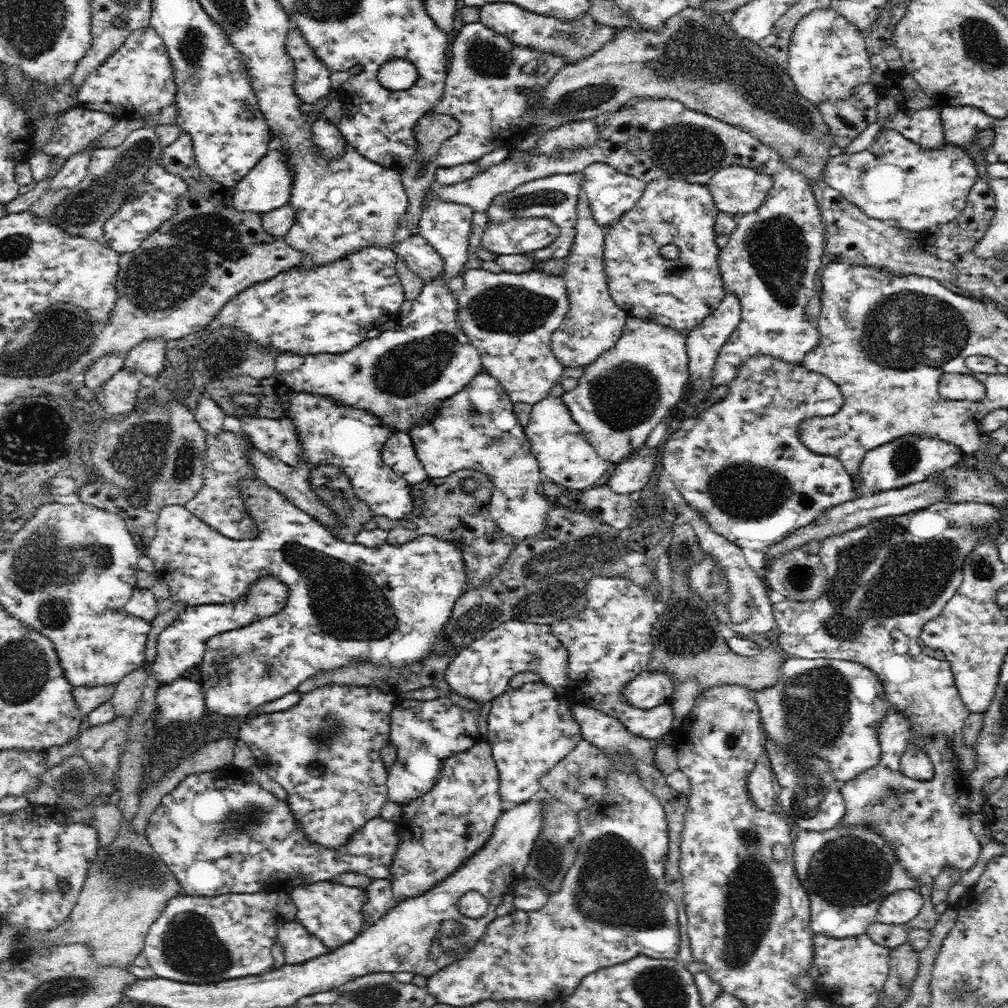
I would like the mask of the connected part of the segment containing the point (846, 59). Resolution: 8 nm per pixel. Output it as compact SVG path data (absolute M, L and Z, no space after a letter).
M831 6L816 8L804 15L794 27L787 58L787 71L797 91L817 105L824 100L848 99L857 87L868 83L872 75L871 57L864 38Z

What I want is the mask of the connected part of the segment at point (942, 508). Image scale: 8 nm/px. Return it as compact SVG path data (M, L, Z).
M937 502L928 508L872 520L836 537L823 538L818 555L828 577L824 592L814 601L782 600L773 604L775 624L780 626L776 644L786 654L800 659L838 659L866 665L866 668L877 674L889 704L906 713L912 731L918 737L948 737L955 752L957 767L968 777L968 782L971 771L976 768L976 751L965 746L962 728L971 713L961 700L950 662L924 655L920 649L919 636L921 628L929 620L940 616L945 604L961 585L966 556L978 544L976 530L988 528L990 536L1000 534L1000 511L990 504Z

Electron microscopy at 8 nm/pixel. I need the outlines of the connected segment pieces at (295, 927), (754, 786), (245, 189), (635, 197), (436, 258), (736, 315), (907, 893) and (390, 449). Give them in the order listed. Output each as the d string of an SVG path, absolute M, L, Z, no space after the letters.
M280 920L276 935L284 948L285 964L302 964L330 953L323 942L296 920Z
M762 752L756 764L754 764L752 772L748 774L746 782L746 789L748 789L756 807L767 814L772 813L772 807L778 802L778 795L774 791L772 772L769 770L770 767L771 763L768 755Z
M270 148L266 156L233 189L232 204L236 211L264 212L274 211L289 204L292 198L292 170L287 158L280 149Z
M605 162L589 164L581 174L581 189L588 198L596 223L604 229L615 224L628 210L634 208L647 188L646 182L635 176L622 174Z
M400 235L391 247L399 259L404 260L407 268L423 281L429 282L442 276L444 260L422 235Z
M728 292L710 316L687 336L689 379L706 380L713 376L716 357L741 322L741 303Z
M902 888L893 892L877 910L877 921L884 924L904 924L914 918L924 904L918 889Z
M397 431L390 436L382 447L381 457L384 464L390 466L398 476L405 478L411 485L418 484L427 477L408 431Z

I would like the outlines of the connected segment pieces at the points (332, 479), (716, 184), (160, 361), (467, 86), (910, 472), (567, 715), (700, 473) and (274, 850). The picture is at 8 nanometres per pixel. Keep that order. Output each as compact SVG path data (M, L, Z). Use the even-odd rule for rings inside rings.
M336 466L314 467L309 472L308 483L310 483L310 489L322 500L322 503L328 506L332 513L336 514L334 516L334 526L331 526L331 524L325 525L332 531L336 539L345 543L355 542L355 536L363 530L364 525L374 520L375 515L371 507L356 496L350 484L350 479L344 474L344 471L338 470Z
M730 165L713 174L707 188L718 212L741 217L756 211L764 203L772 189L772 180L772 176L758 169Z
M154 337L152 340L139 343L131 348L123 368L131 370L139 376L157 374L163 370L166 358L166 343L169 339Z
M480 20L464 24L452 42L443 96L431 111L450 115L460 123L458 132L441 144L439 166L478 161L484 153L502 146L515 151L515 144L529 134L532 120L539 117L539 111L534 110L545 107L541 96L545 86L567 64L565 56L513 44L507 36L494 32Z
M904 435L896 437L894 440L888 441L886 444L881 444L867 452L863 458L863 462L860 464L860 484L863 484L864 494L899 489L926 480L928 476L932 476L932 473L944 472L944 470L952 468L952 466L958 464L962 456L962 449L958 445L938 439L938 437L928 435Z
M542 681L524 684L522 688L516 690L509 687L491 703L492 708L487 719L487 741L492 746L493 759L499 770L499 794L504 806L516 806L543 792L541 778L582 742L582 732L577 720L573 718L573 703L567 704L565 698L561 698Z
M760 353L746 359L745 363L739 368L737 375L728 385L730 386L728 394L716 404L704 409L704 412L701 412L695 418L695 424L692 429L689 431L676 429L665 437L661 444L660 454L661 467L668 473L668 478L673 482L674 489L679 492L688 505L692 505L706 519L706 523L712 527L714 532L720 533L724 538L727 538L730 542L737 544L741 548L765 551L768 546L776 544L790 536L793 532L796 532L797 528L810 524L820 515L820 512L856 498L852 477L843 468L839 460L835 456L814 453L807 447L805 442L801 442L799 437L800 425L806 419L835 415L842 408L844 399L838 385L834 381L816 371L810 371L802 364L786 363L786 361L780 360L778 357Z
M233 762L222 766L220 769L216 768L216 770L212 770L212 772L200 772L199 774L185 776L172 792L164 796L160 805L152 814L150 821L148 821L145 835L150 841L154 852L164 860L173 874L176 875L178 882L181 884L182 894L209 897L228 893L253 893L262 891L267 893L291 893L297 886L309 885L320 881L332 881L334 876L343 874L344 872L356 872L369 876L372 879L390 879L392 877L392 872L390 872L392 868L392 858L394 858L399 844L398 835L396 835L395 832L395 824L384 820L381 816L367 820L361 828L349 838L347 844L344 844L344 848L340 848L337 851L334 851L332 848L322 847L322 845L318 843L314 844L300 831L300 826L296 823L296 818L293 815L292 809L289 808L288 802L286 800L279 800L274 794L268 792L268 789L260 786L260 783L248 770L238 768ZM234 852L236 852L236 854L242 854L242 856L244 856L244 862L240 864L233 862L230 856L232 856Z

